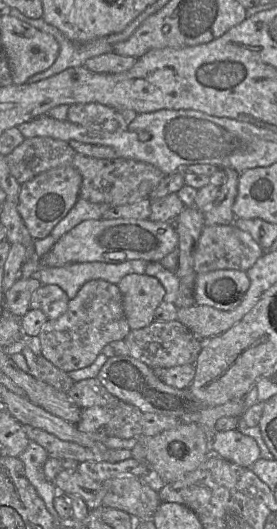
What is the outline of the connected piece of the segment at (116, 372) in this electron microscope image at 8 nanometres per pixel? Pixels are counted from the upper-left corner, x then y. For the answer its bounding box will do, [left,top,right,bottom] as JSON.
[97,355,245,445]

